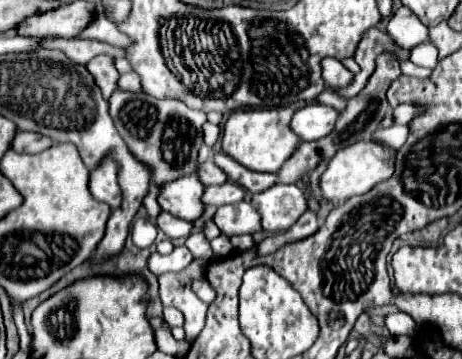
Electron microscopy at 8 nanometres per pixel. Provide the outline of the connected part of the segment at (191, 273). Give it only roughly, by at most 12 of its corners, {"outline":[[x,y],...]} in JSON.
{"outline":[[207,262],[159,276],[163,306],[185,316],[185,340],[193,342],[205,326],[207,304],[191,282],[203,278]]}

